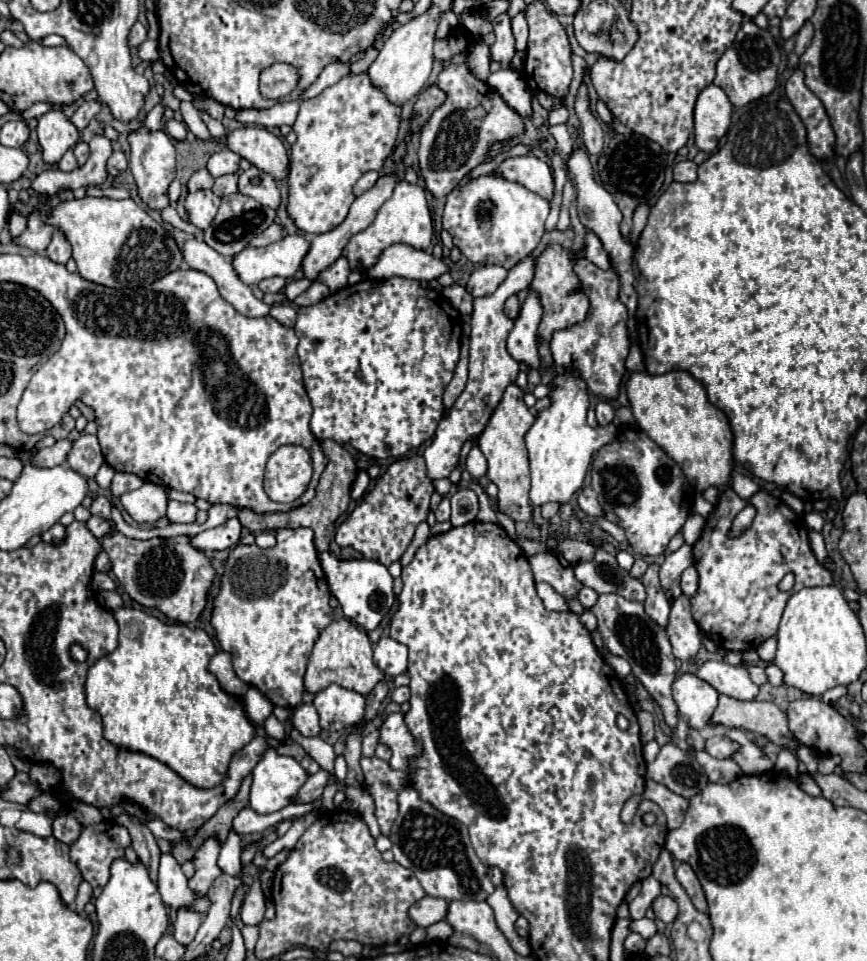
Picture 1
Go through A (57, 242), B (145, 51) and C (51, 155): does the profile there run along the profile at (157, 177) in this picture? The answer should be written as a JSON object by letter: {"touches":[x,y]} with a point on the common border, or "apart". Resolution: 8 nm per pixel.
{"A":"apart","B":"apart","C":"apart"}

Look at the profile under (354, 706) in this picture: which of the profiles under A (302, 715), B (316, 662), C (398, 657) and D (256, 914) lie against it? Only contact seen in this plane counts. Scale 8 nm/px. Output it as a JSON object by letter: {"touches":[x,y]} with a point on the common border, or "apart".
{"A":{"touches":[318,715]},"B":{"touches":[343,687]},"C":"apart","D":"apart"}

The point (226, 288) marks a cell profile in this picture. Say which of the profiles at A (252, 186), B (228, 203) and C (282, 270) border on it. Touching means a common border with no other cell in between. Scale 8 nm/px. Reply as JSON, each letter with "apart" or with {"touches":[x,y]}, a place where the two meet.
{"A":"apart","B":{"touches":[215,250]},"C":{"touches":[238,274]}}

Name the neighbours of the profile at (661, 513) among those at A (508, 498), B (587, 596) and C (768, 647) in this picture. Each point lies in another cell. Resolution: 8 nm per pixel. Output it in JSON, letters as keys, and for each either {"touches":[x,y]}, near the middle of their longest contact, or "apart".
{"A":"apart","B":"apart","C":"apart"}

